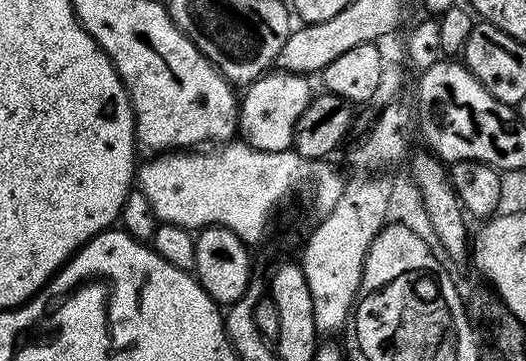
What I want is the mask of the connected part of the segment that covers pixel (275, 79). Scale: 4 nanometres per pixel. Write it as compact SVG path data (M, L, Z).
M268 72L255 79L241 94L238 137L254 150L281 152L292 149L294 126L313 99L313 91L307 82L310 81L302 74L286 72Z

